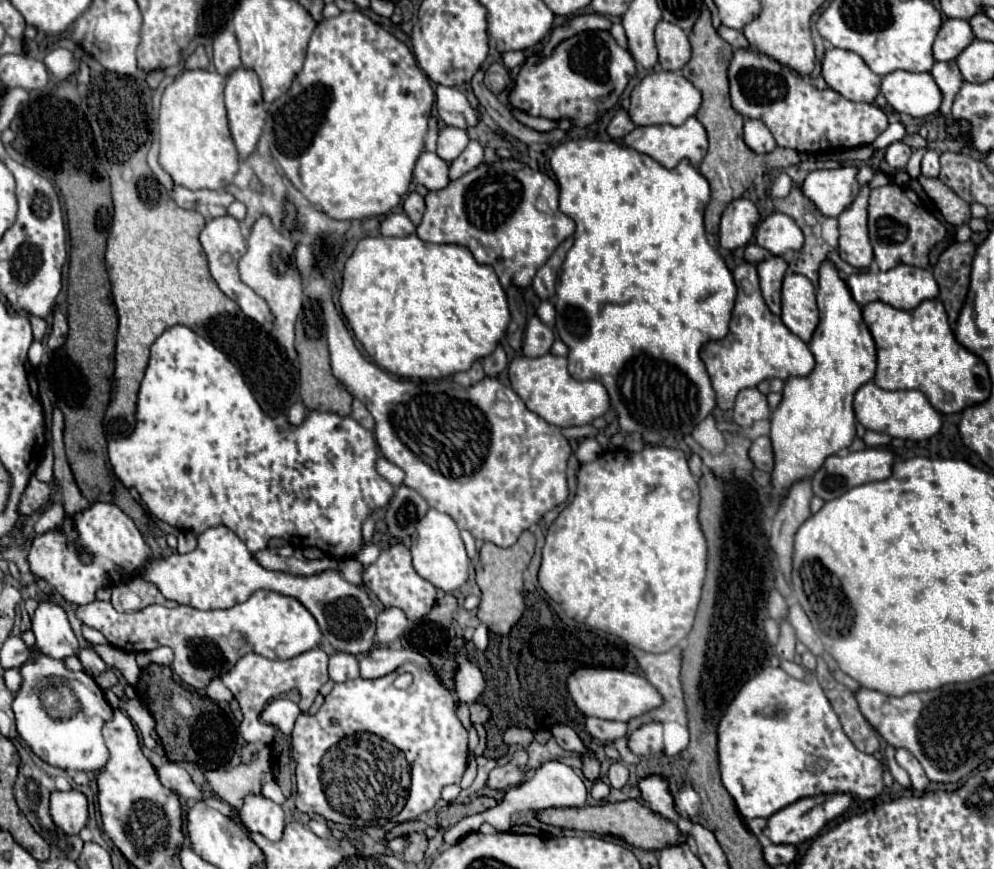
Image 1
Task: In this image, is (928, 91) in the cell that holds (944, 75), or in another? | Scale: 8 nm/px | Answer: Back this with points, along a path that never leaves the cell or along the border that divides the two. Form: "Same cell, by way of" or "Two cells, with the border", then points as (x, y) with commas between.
Two cells, with the border (930, 72), (937, 87), (941, 90), (942, 101), (938, 113)

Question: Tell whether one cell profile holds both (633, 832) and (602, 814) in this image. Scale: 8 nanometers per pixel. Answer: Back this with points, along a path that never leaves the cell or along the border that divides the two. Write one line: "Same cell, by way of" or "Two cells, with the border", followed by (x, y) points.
Same cell, by way of (618, 821)

